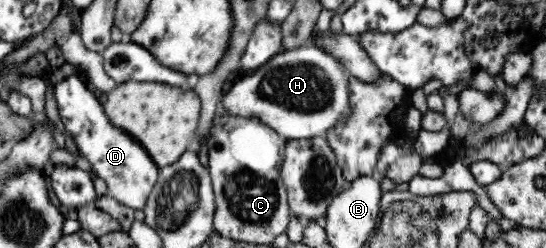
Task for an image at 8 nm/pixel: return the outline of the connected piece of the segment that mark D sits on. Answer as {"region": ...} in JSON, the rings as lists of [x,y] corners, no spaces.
{"region":[[[71,75],[53,88],[66,134],[73,139],[80,154],[87,158],[97,176],[105,180],[107,194],[129,208],[145,208],[157,182],[159,169],[141,143],[111,123],[102,102],[87,89],[82,75]]]}

